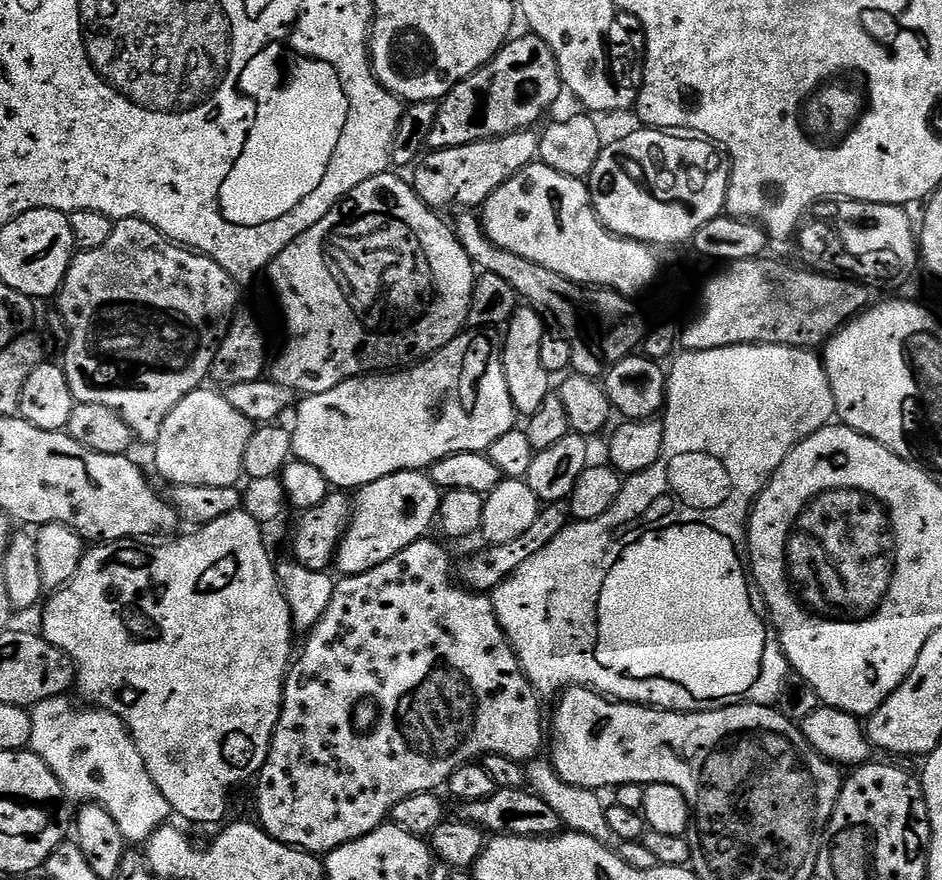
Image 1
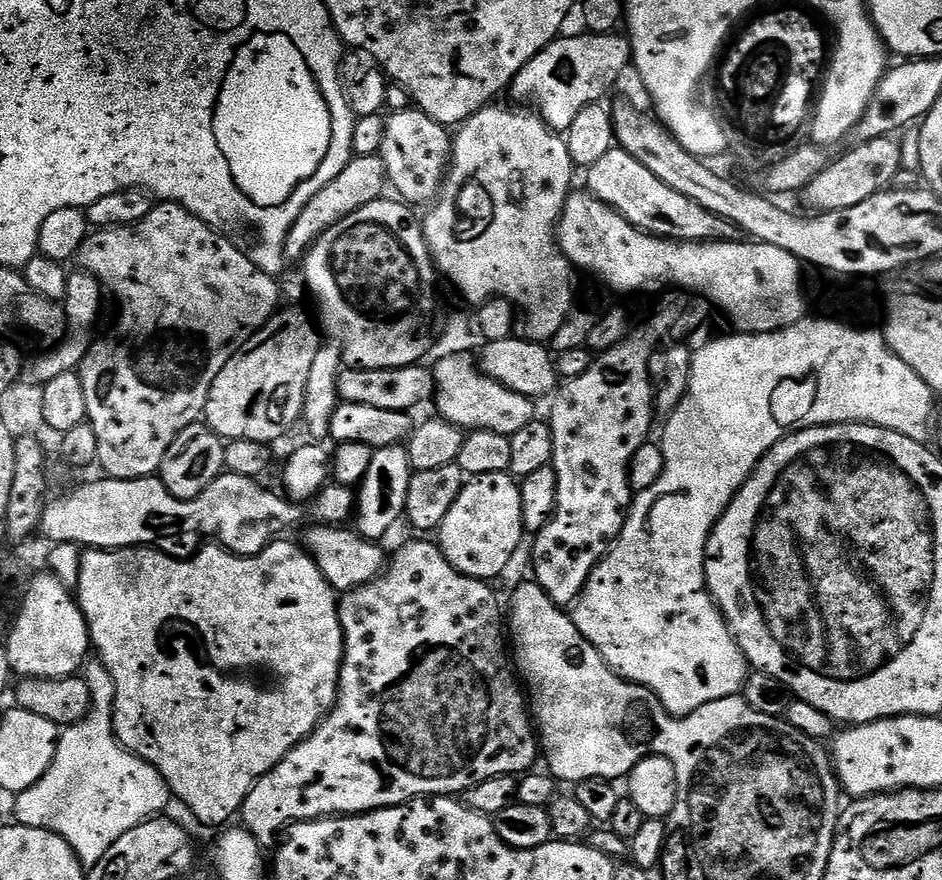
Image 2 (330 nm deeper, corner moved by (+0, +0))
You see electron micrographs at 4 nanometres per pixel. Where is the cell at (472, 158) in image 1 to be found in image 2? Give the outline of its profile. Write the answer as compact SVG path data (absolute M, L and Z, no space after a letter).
M568 35L550 41L538 55L530 58L510 85L510 93L516 99L513 101L531 106L555 132L561 134L567 133L570 122L574 122L586 106L603 101L604 92L610 91L619 82L620 72L627 68L629 71L632 64L632 45L623 35Z

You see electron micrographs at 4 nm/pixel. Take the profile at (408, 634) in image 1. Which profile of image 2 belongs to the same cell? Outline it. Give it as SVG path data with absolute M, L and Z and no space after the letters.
M416 538L404 544L396 553L391 553L386 567L378 578L343 593L339 597L340 626L344 635L344 657L340 663L340 681L336 691L336 704L321 720L320 725L301 744L294 746L274 770L270 770L248 792L242 809L243 827L248 829L259 844L268 846L272 835L281 828L301 820L323 820L337 816L358 816L361 812L377 812L379 808L393 808L418 800L425 796L450 796L463 794L470 786L486 778L524 774L538 760L538 736L530 719L530 708L525 693L510 667L510 656L506 651L506 620L502 615L502 600L492 593L491 583L475 580L458 571L442 554L439 543L428 538Z

